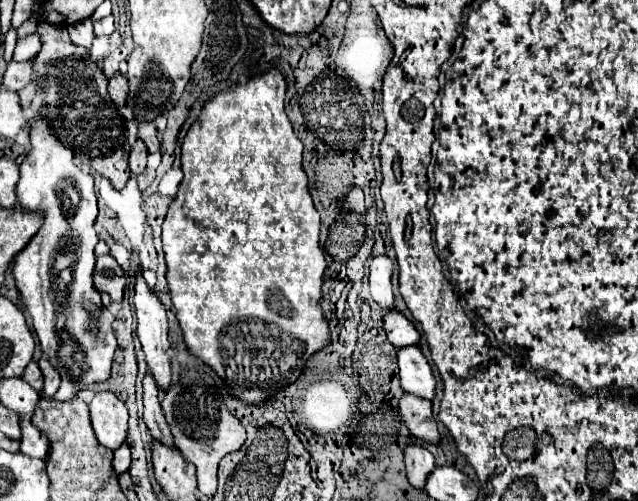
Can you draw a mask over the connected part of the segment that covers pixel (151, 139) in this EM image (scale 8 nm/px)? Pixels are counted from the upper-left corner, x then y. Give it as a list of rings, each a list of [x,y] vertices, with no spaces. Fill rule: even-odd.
[[[138,125],[138,137],[146,143],[150,153],[156,153],[160,149],[160,137],[158,137],[158,129],[156,125]]]

